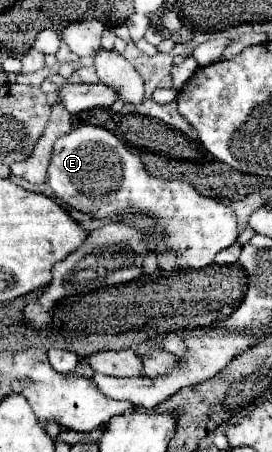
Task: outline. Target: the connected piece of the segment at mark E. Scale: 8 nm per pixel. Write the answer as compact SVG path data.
M79 125L71 129L67 135L63 135L61 139L57 139L49 161L47 185L67 205L91 217L117 217L119 213L151 213L159 221L157 229L167 235L165 243L157 247L159 267L165 271L187 269L187 267L195 267L195 269L207 267L213 263L219 251L233 245L237 239L237 217L229 207L225 207L215 199L199 195L189 183L151 177L135 153L131 153L113 133L97 125Z

